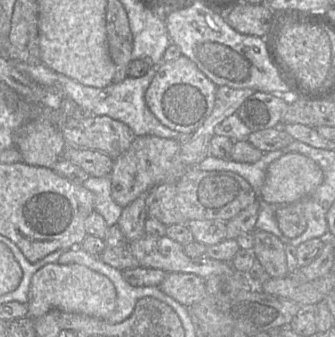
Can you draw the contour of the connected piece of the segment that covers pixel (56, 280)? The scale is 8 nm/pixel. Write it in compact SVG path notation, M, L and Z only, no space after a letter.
M51 263L37 270L32 276L27 317L36 319L51 310L59 310L105 320L114 312L116 299L115 286L106 276L83 265Z

